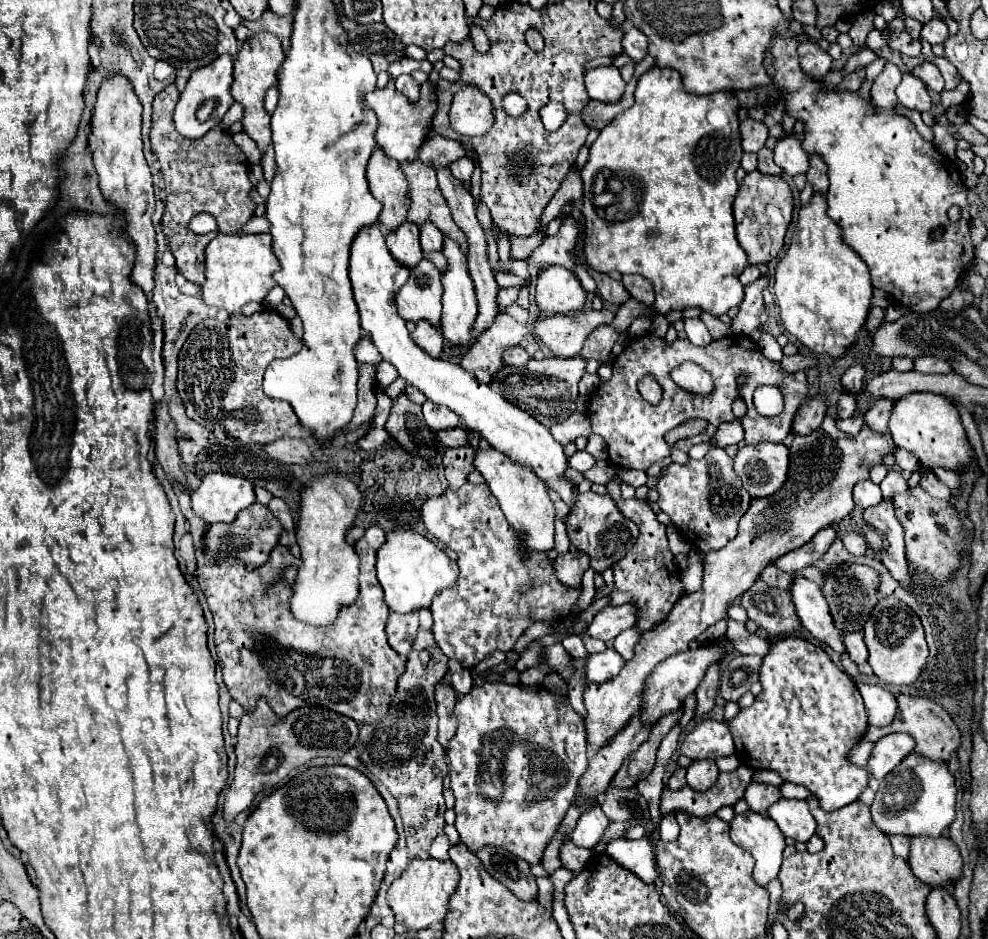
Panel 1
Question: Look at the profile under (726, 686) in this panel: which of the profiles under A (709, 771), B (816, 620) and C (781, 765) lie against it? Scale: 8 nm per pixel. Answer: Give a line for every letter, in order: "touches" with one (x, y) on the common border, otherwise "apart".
A: apart
B: apart
C: touches (758, 669)

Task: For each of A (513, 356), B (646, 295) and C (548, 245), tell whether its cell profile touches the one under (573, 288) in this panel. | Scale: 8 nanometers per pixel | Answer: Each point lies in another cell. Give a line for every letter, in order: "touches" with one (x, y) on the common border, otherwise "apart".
A: apart
B: apart
C: touches (559, 266)

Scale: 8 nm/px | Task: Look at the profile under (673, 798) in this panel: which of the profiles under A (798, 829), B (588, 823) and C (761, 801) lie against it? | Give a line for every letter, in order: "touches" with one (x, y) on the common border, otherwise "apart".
A: apart
B: apart
C: touches (746, 786)

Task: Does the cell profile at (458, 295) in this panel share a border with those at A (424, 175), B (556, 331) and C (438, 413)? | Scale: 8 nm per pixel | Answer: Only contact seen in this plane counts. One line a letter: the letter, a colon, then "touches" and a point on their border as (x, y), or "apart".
A: touches (456, 241)
B: apart
C: apart

